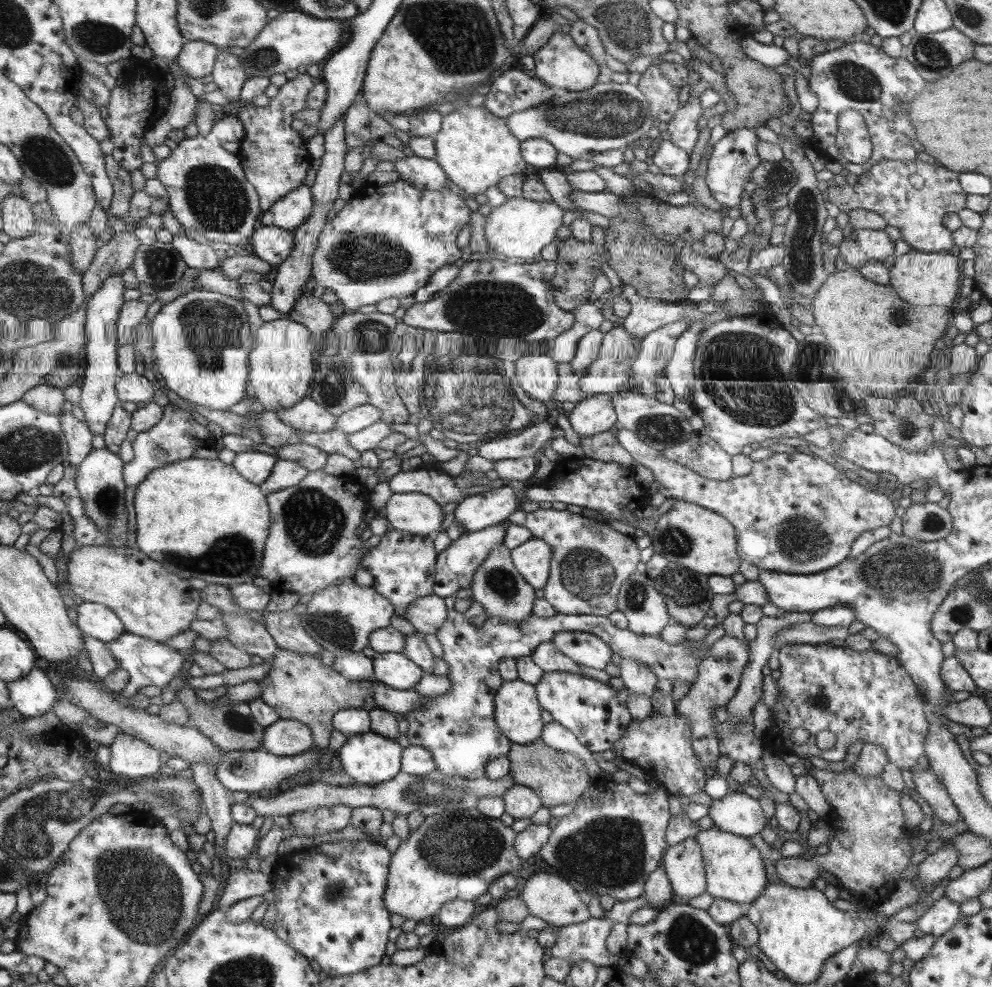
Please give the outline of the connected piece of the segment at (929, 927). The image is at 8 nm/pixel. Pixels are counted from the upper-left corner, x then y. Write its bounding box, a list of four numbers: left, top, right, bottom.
[913,897,959,937]

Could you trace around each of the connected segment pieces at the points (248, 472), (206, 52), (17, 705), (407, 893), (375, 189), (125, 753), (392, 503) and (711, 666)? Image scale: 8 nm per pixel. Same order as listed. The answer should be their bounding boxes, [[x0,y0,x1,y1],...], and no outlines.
[[230,451,276,485],[175,40,217,78],[9,668,61,718],[383,807,523,923],[310,180,469,313],[109,731,159,780],[382,493,443,536],[674,636,748,766]]

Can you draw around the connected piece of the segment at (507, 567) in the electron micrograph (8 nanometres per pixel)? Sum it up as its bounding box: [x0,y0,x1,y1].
[468,545,535,624]

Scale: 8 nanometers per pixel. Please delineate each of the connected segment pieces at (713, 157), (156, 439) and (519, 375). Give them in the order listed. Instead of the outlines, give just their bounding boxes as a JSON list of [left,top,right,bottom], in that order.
[[705,128,762,209],[125,402,211,488],[514,356,557,402]]

